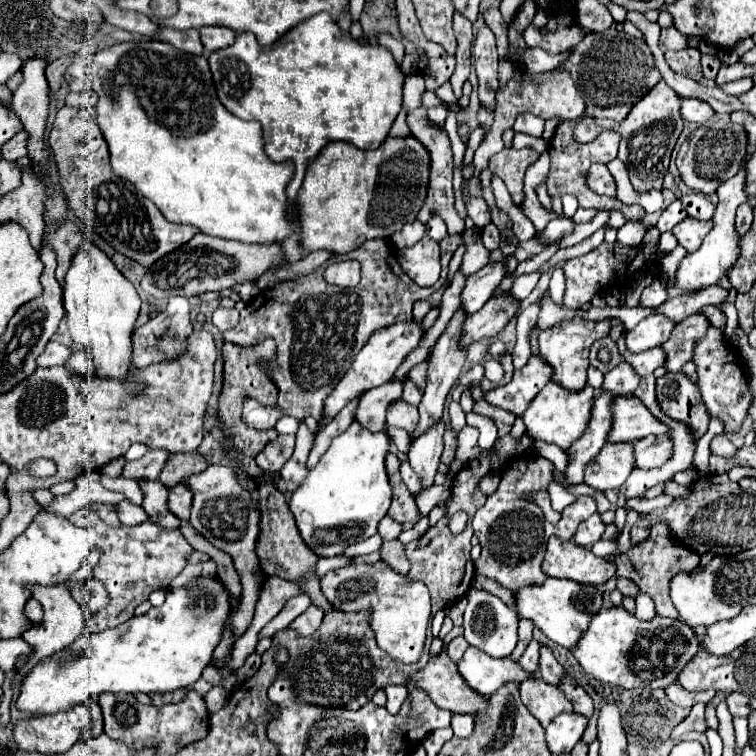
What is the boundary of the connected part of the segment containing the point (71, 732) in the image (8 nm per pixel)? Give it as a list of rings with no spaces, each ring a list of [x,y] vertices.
[[[78,704],[52,716],[20,720],[14,726],[14,740],[24,752],[60,754],[74,746],[88,722],[91,722],[89,709],[84,704]]]

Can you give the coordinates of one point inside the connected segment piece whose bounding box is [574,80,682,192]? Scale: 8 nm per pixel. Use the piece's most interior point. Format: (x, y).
(649, 133)

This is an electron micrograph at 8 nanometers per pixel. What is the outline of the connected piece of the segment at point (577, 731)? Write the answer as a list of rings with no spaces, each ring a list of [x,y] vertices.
[[[564,712],[556,716],[546,728],[546,742],[550,752],[570,752],[580,742],[588,722],[590,720],[586,716],[578,716],[578,712]]]

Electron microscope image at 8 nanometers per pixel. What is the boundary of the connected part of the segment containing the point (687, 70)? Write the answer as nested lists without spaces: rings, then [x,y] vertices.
[[[686,48],[686,50],[680,50],[680,52],[666,52],[664,57],[666,62],[668,62],[668,66],[674,72],[678,72],[682,76],[688,76],[692,80],[702,80],[704,78],[698,50]]]

